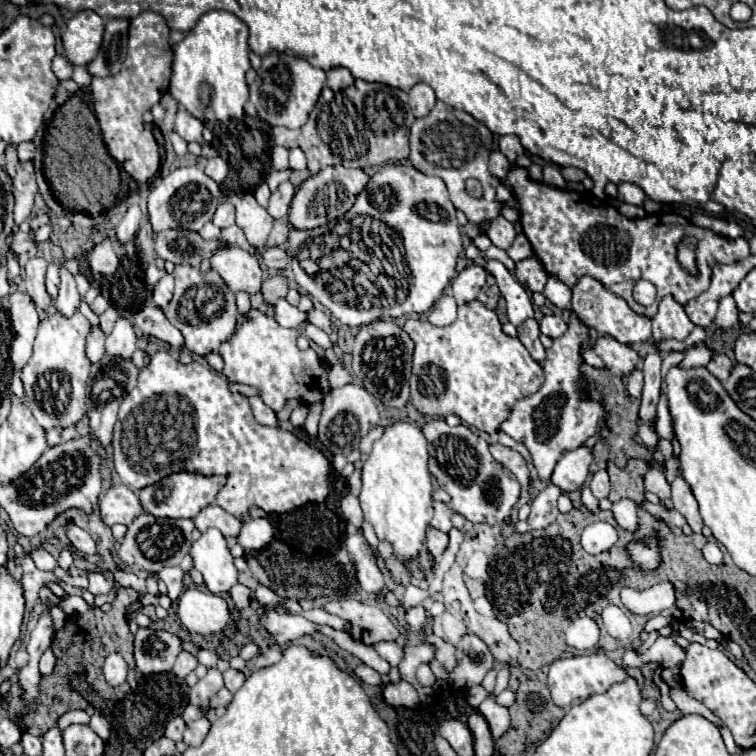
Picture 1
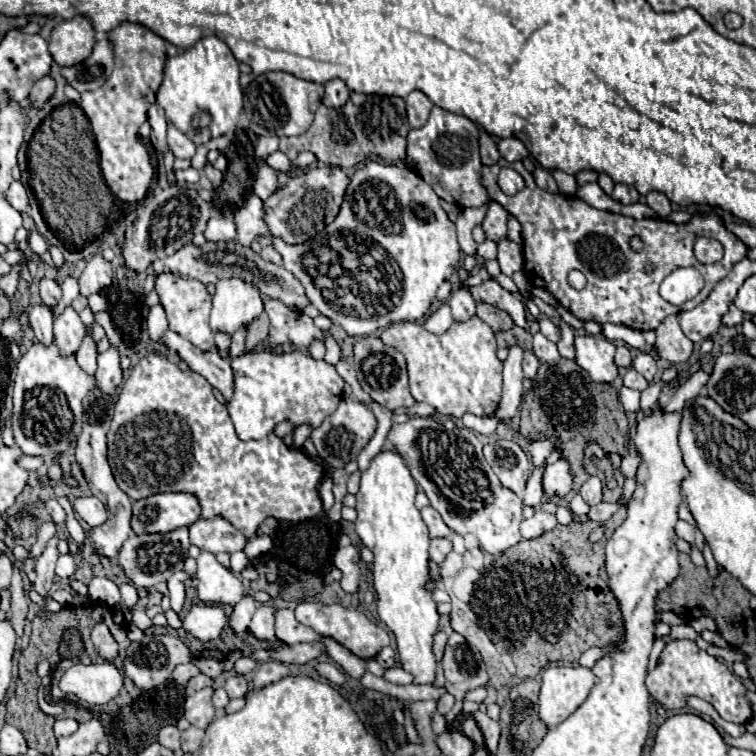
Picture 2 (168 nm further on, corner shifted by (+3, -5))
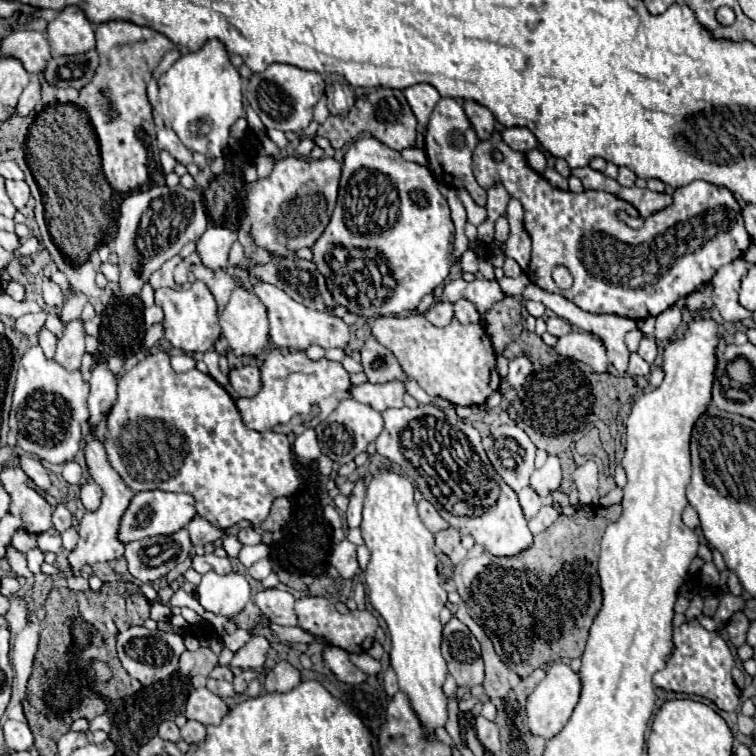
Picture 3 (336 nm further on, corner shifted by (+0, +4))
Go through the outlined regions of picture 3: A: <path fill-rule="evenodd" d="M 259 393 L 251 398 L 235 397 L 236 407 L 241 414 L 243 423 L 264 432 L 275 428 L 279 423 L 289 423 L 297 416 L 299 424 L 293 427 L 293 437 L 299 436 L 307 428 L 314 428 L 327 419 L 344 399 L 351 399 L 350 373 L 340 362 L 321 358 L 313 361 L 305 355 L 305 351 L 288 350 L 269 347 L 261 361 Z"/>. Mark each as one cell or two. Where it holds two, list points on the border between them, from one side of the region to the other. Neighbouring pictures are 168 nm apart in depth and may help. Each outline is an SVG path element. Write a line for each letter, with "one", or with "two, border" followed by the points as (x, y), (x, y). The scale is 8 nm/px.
A: one

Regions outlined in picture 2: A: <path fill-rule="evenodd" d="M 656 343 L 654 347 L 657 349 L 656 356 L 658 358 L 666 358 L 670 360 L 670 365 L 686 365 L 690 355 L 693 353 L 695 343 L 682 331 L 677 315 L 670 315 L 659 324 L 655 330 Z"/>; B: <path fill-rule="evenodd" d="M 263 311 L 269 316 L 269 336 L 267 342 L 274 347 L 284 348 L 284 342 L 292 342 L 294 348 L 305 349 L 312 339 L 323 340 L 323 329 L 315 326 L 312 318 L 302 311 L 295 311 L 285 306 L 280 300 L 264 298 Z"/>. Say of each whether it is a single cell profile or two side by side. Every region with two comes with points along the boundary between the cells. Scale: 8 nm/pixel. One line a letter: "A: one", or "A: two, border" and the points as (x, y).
A: one
B: one

